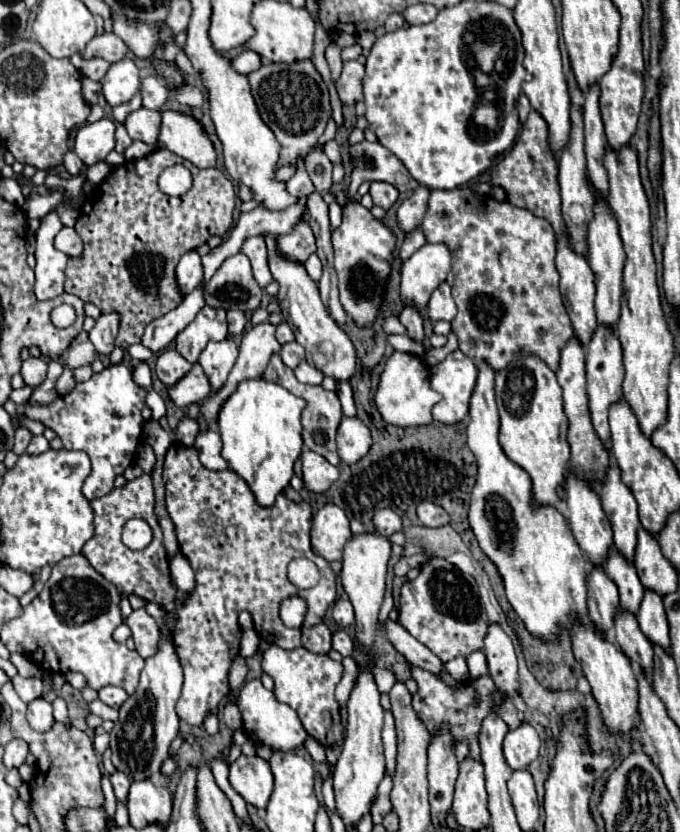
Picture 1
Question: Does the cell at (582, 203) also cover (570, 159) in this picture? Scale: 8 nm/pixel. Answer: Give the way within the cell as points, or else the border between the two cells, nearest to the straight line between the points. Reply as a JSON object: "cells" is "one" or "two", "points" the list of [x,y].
{"cells":"one","points":[[577,197]]}

